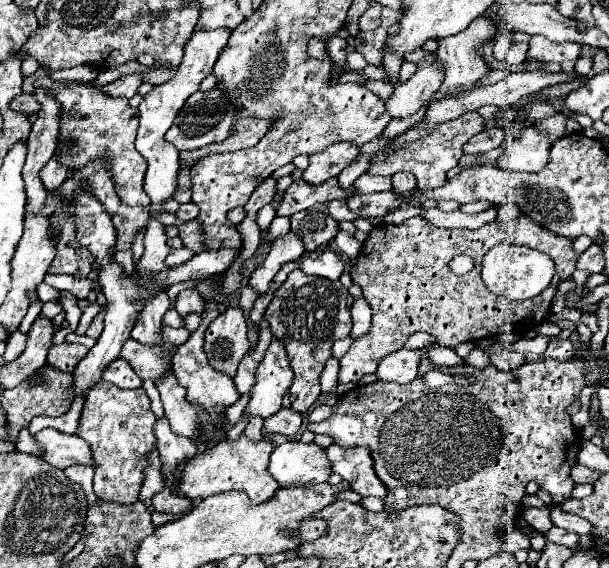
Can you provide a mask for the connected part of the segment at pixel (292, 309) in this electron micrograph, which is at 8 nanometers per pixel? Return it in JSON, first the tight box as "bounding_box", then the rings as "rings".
{"bounding_box":[265,270,353,412],"rings":[[[293,270],[289,272],[287,280],[275,292],[273,302],[265,310],[265,318],[271,324],[271,332],[285,344],[295,372],[291,386],[291,394],[297,396],[291,406],[295,408],[295,412],[307,412],[321,394],[319,376],[325,368],[327,358],[331,358],[331,346],[335,340],[349,336],[353,328],[351,304],[353,296],[339,280],[331,282],[327,278],[307,276],[301,270]]]}

